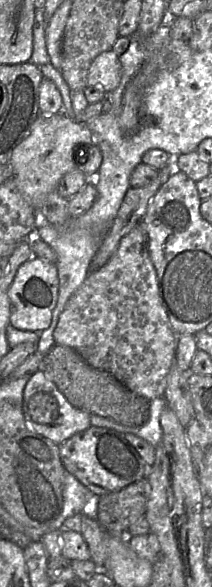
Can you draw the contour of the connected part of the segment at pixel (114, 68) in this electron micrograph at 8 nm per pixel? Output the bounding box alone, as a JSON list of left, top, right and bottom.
[87,51,122,94]

